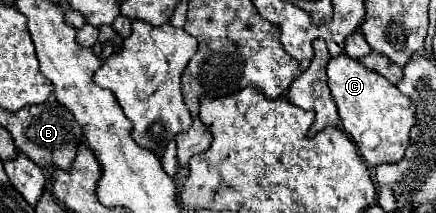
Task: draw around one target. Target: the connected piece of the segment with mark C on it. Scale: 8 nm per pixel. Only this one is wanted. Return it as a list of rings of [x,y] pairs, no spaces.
[[[346,52],[328,60],[328,88],[338,106],[342,128],[370,166],[396,162],[404,156],[410,140],[408,132],[414,124],[414,110],[408,96],[400,94],[392,82],[350,58]]]

